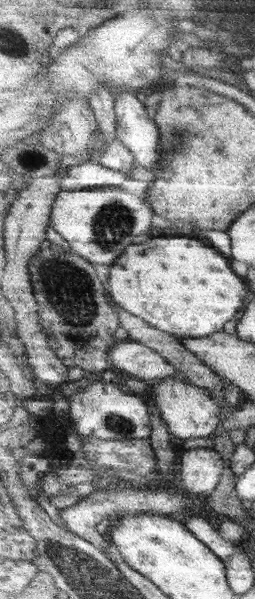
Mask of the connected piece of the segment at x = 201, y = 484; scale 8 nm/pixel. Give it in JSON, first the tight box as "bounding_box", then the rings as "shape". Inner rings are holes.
{"bounding_box":[179,447,226,495],"shape":[[[214,447],[179,452],[180,487],[191,494],[209,495],[219,487],[225,468],[226,461]]]}

